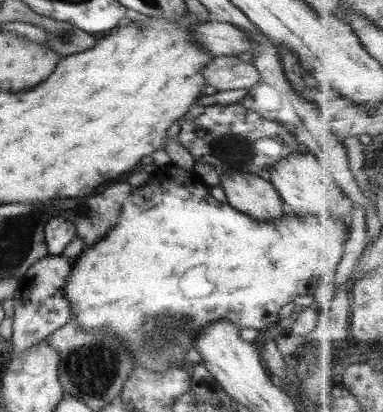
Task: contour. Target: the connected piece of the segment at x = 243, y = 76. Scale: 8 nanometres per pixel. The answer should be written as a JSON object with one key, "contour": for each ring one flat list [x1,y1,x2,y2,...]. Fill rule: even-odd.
{"contour":[[234,55,216,57,201,70,207,83,218,91,250,89,260,81,256,66,240,61,238,56]]}

